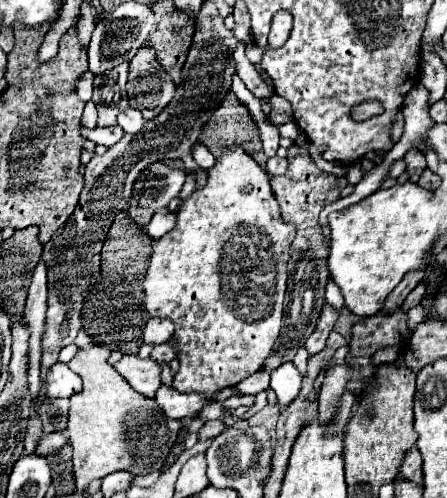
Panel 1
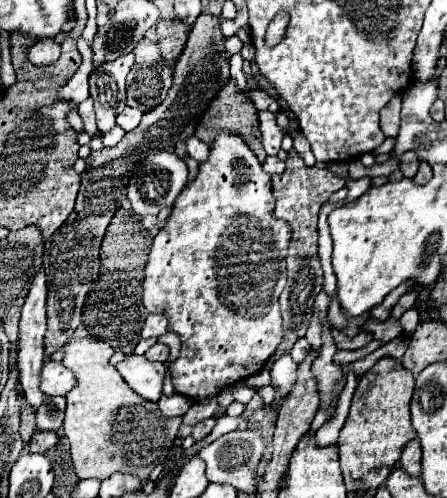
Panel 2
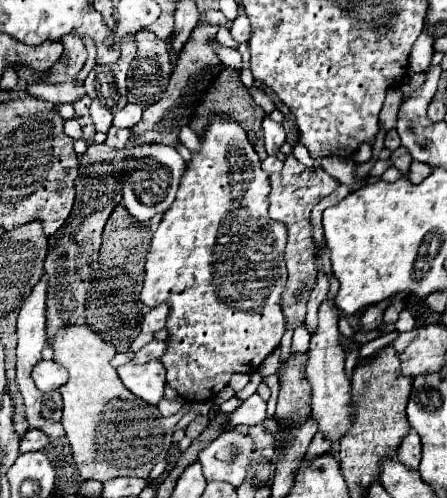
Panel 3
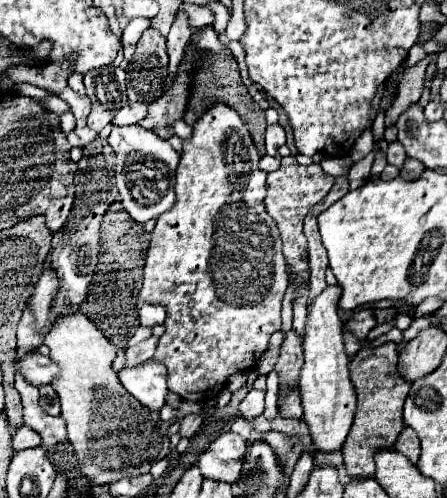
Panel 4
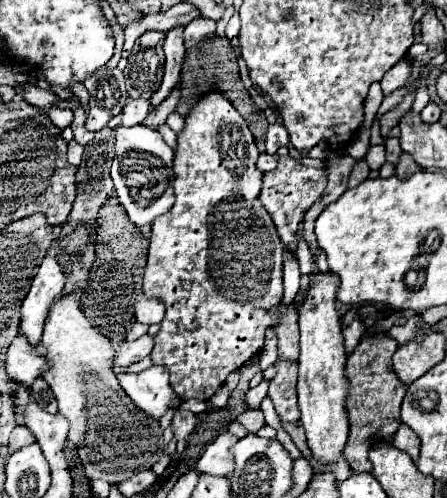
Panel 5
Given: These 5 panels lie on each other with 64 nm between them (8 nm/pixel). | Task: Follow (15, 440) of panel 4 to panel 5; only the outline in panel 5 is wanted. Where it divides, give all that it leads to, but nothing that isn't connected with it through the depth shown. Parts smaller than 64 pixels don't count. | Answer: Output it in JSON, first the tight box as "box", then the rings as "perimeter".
{"box":[8,426,36,452],"perimeter":[[[16,426],[16,428],[12,430],[12,434],[10,434],[8,448],[10,448],[12,452],[16,452],[16,450],[20,450],[22,446],[28,446],[28,444],[32,444],[32,442],[36,442],[36,438],[32,436],[32,432],[30,432],[26,426]]]}

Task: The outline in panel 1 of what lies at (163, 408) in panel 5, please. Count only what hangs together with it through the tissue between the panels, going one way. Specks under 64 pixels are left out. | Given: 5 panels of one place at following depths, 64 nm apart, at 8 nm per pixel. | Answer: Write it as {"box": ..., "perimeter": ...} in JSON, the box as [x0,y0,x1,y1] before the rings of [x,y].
{"box":[114,356,162,398],"perimeter":[[[124,356],[120,362],[114,364],[114,368],[126,378],[126,382],[140,394],[154,398],[156,390],[162,386],[160,374],[162,368],[152,358],[140,358],[140,356]]]}

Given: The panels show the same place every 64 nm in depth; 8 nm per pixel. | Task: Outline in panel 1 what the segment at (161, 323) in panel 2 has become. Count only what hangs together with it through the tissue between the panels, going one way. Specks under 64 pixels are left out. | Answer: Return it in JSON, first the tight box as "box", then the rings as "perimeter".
{"box":[144,318,174,344],"perimeter":[[[150,318],[148,324],[144,326],[144,342],[150,344],[164,344],[170,336],[174,334],[174,324],[166,318]]]}

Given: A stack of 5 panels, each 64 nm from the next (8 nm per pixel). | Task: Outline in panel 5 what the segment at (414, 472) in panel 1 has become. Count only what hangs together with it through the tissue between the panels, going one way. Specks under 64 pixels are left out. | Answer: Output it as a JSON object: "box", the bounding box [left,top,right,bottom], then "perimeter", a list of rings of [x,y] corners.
{"box":[392,424,420,460],"perimeter":[[[400,424],[400,428],[396,430],[394,438],[392,438],[392,444],[404,452],[408,452],[412,456],[412,460],[418,458],[418,452],[420,452],[420,438],[416,436],[416,432],[406,426],[406,424]]]}

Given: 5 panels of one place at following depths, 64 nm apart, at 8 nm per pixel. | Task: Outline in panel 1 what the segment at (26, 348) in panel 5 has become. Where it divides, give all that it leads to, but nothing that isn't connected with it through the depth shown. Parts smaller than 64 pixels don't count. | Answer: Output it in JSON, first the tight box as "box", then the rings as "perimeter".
{"box":[46,362,80,398],"perimeter":[[[56,362],[46,374],[48,398],[70,398],[72,392],[80,392],[80,376],[76,376],[66,364]]]}

